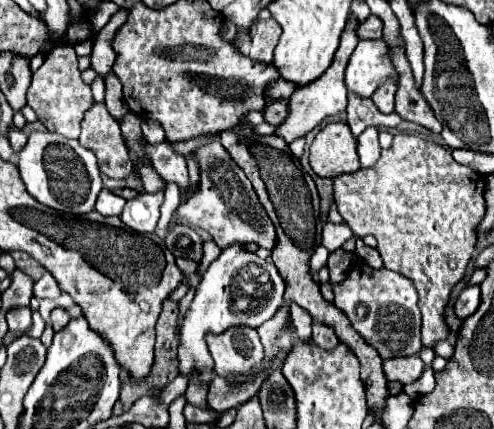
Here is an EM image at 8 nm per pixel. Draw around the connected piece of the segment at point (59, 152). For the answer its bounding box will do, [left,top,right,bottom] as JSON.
[18,130,102,214]

